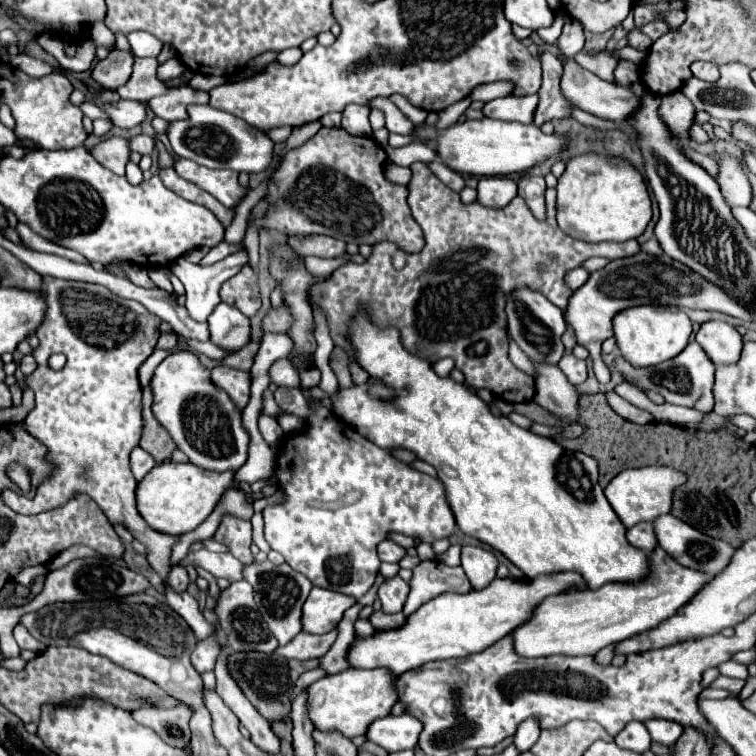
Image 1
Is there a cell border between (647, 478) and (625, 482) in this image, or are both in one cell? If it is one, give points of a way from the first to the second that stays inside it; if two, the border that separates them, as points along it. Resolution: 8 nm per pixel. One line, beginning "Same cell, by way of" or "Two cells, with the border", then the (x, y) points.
Same cell, by way of (635, 481)

